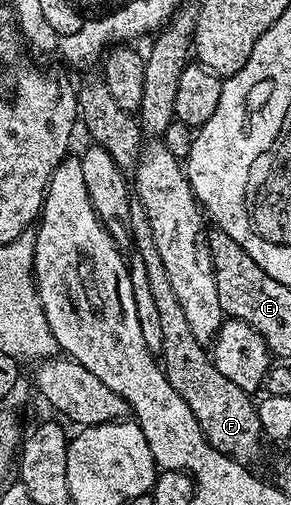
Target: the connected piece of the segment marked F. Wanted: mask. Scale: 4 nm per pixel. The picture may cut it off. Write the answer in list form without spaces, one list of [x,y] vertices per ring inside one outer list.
[[[138,198],[132,199],[129,214],[133,248],[145,262],[145,270],[149,273],[149,290],[153,293],[153,302],[157,306],[157,315],[161,321],[161,350],[158,353],[161,357],[161,370],[167,375],[169,386],[173,386],[173,390],[177,390],[177,394],[185,398],[189,410],[193,410],[193,418],[197,418],[203,437],[231,460],[250,465],[251,460],[258,458],[259,451],[262,450],[263,444],[265,445],[256,401],[249,398],[249,394],[241,390],[241,386],[233,386],[233,382],[229,382],[225,374],[215,369],[215,362],[211,359],[208,349],[194,338],[188,319],[181,310],[181,303],[173,294],[168,271],[158,253],[149,215]]]

